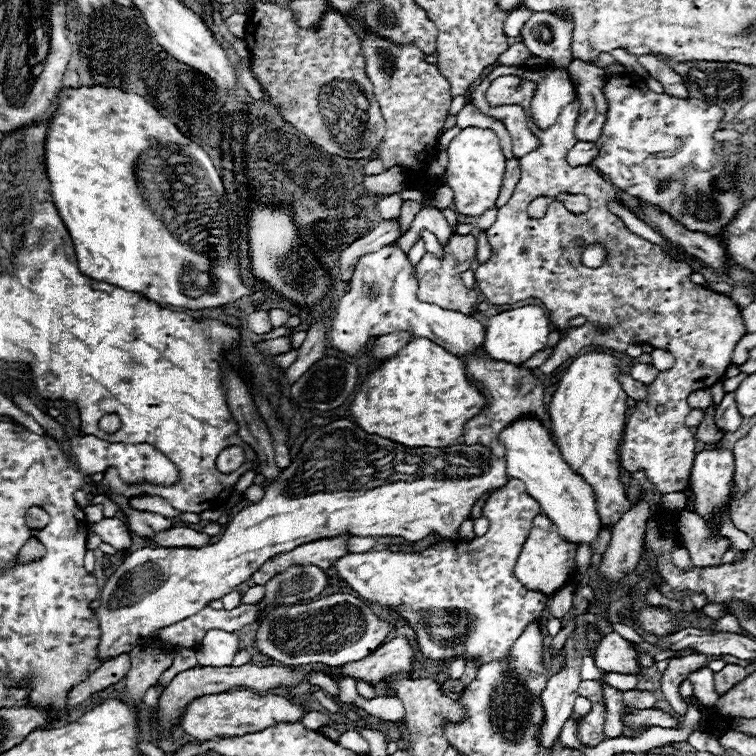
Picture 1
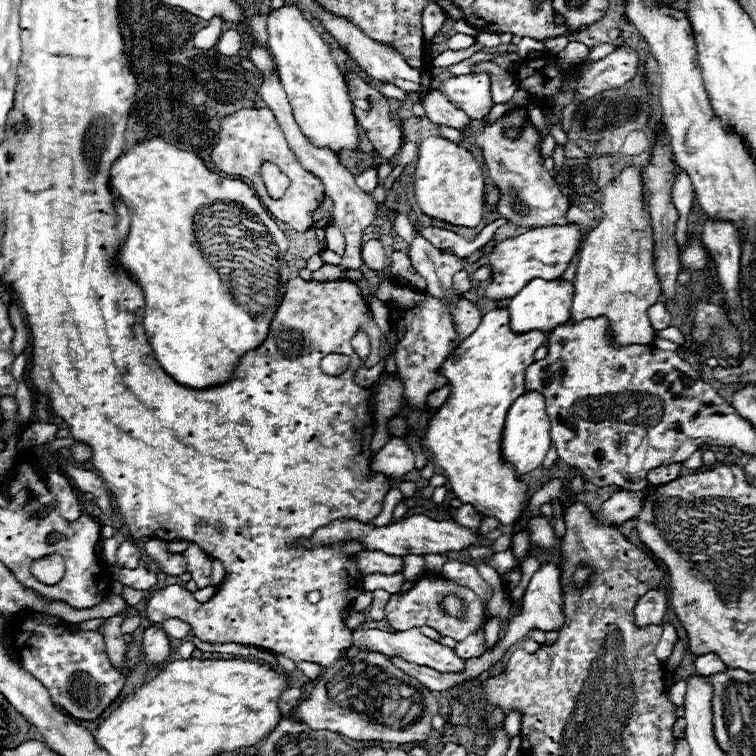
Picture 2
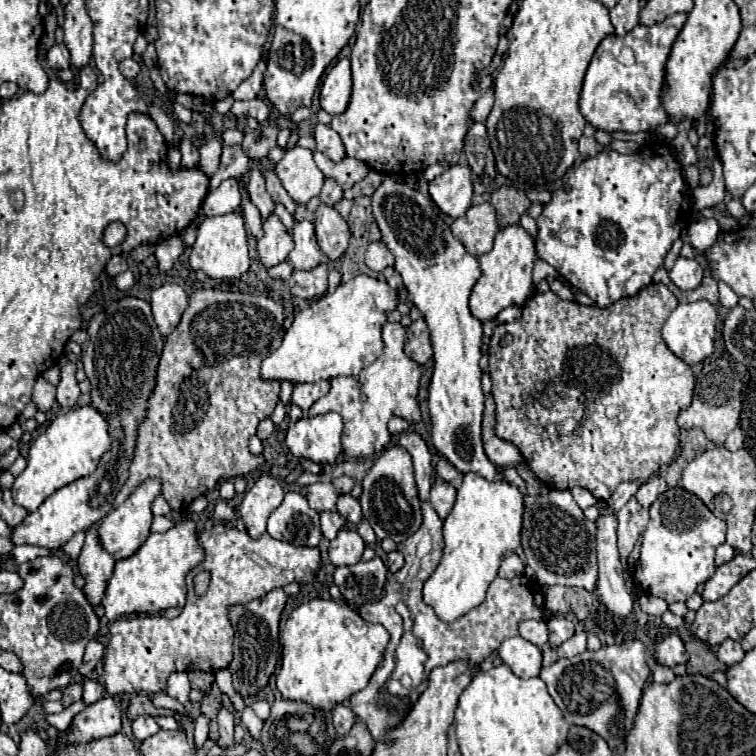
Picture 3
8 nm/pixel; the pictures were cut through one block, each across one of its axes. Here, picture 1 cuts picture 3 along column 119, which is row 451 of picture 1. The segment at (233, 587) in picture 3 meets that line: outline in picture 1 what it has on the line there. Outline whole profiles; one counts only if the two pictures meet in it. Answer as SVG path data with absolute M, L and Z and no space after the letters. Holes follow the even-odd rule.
M500 76L486 90L486 100L492 108L510 106L510 104L518 104L524 108L528 115L528 128L540 138L540 148L526 154L524 158L520 158L520 180L514 188L514 194L498 210L496 222L486 232L490 248L492 248L492 256L474 270L476 286L480 288L480 292L486 296L486 300L490 304L514 304L514 302L530 298L530 296L542 300L542 304L550 312L550 322L554 324L554 328L560 332L566 332L566 338L562 338L558 342L558 348L554 350L554 354L538 368L542 374L554 372L568 358L576 356L580 352L580 348L584 348L584 346L602 346L606 350L624 352L628 344L646 344L648 342L654 348L670 350L676 356L674 368L658 374L658 378L648 386L648 402L638 402L634 412L626 420L622 446L620 446L620 464L628 472L644 470L648 480L662 494L682 492L688 484L690 468L692 468L692 462L696 456L694 454L694 444L696 444L694 434L690 432L690 428L684 426L684 420L692 410L688 406L686 398L694 390L704 390L704 388L710 388L712 384L716 384L724 376L726 368L732 364L734 346L746 334L746 326L744 326L740 308L736 306L736 302L730 300L730 296L722 296L720 292L712 292L710 288L694 284L690 280L690 274L692 274L690 266L670 260L660 250L660 246L632 234L618 216L608 212L608 208L606 208L608 200L622 202L618 198L614 186L608 180L604 180L598 174L598 170L578 170L566 162L568 148L572 148L572 144L576 144L572 130L574 130L576 118L580 114L578 98L572 104L562 108L560 116L556 118L556 124L542 130L532 122L532 114L530 114L535 89L536 84L530 80L522 80L518 76ZM562 192L586 194L590 198L590 210L586 214L576 216L576 214L570 214L560 200L554 200L548 206L544 218L526 218L526 208L534 198L558 196ZM592 242L602 242L608 250L608 258L606 258L604 266L600 266L600 268L586 268L586 266L582 266L582 260L580 260L582 250ZM574 316L586 316L588 322L580 328L568 328L568 320ZM656 404L666 406L666 414L656 414L654 412Z

